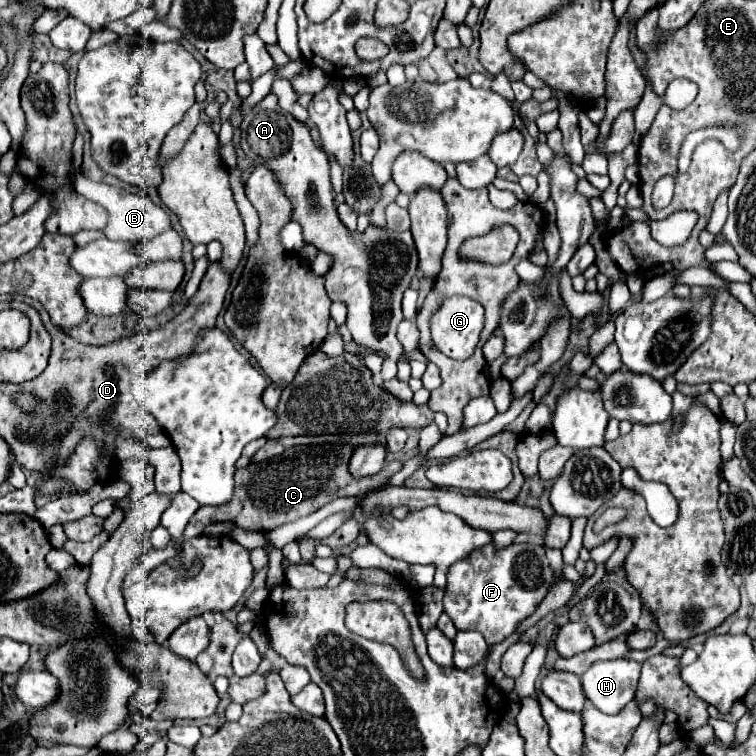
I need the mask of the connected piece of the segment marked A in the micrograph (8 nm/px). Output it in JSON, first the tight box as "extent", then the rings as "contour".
{"extent":[241,93,417,381],"contour":[[[269,93],[257,107],[251,107],[249,111],[243,113],[241,129],[243,129],[241,149],[257,165],[267,165],[267,169],[271,169],[277,183],[283,187],[283,193],[287,195],[287,199],[293,205],[291,221],[297,221],[303,227],[303,241],[315,245],[321,253],[331,255],[331,269],[323,277],[325,289],[333,301],[341,301],[347,305],[347,309],[349,309],[347,327],[351,331],[353,341],[361,347],[367,347],[373,353],[379,353],[381,357],[386,355],[382,364],[382,374],[386,377],[386,381],[394,378],[397,375],[397,360],[399,361],[404,352],[395,337],[397,325],[403,319],[401,299],[403,299],[403,291],[409,287],[409,283],[417,271],[417,249],[415,249],[411,233],[409,231],[395,233],[395,231],[389,231],[387,227],[375,227],[375,225],[369,225],[363,233],[357,233],[357,231],[349,231],[341,223],[341,219],[337,215],[335,193],[331,187],[327,155],[313,141],[311,127],[307,123],[301,123],[295,117],[283,113],[279,109],[279,103],[275,101],[273,93]]]}

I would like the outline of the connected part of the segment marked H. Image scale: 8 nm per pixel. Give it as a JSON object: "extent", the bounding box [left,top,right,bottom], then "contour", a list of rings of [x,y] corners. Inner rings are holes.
{"extent":[581,659,641,715],"contour":[[[631,659],[595,661],[583,675],[581,685],[585,697],[603,713],[615,715],[633,701],[641,663]]]}

